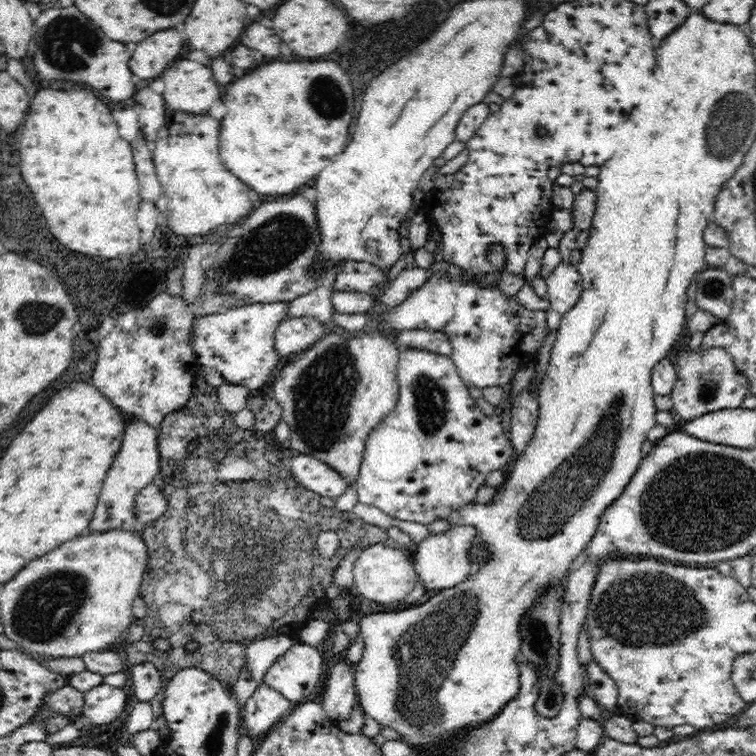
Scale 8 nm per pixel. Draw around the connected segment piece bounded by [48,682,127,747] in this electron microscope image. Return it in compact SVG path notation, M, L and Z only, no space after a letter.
M104 682L89 688L82 693L84 706L78 716L68 721L53 736L48 738L48 743L56 747L68 746L80 729L91 724L92 726L108 724L116 720L126 708L126 692Z

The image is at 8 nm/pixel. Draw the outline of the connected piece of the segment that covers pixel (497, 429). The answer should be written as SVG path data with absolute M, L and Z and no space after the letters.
M406 347L399 351L398 370L396 372L399 386L399 397L394 407L369 433L365 442L365 451L361 465L358 471L357 479L354 487L358 491L360 503L364 503L384 511L387 515L405 520L408 522L417 522L426 526L435 520L446 520L452 512L468 506L468 504L476 504L476 492L486 485L486 479L490 472L506 466L515 456L510 443L504 435L502 423L495 415L486 417L478 403L470 395L469 387L467 387L460 379L459 372L455 367L454 361L449 356L436 354L424 348Z

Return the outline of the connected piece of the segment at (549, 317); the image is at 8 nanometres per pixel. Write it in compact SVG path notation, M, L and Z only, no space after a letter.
M560 263L545 281L548 300L545 327L550 331L558 329L564 316L578 304L584 283L577 267L564 263Z

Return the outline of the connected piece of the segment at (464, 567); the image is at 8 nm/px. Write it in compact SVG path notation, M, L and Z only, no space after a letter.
M456 526L456 528L447 528L446 531L438 535L429 535L417 544L417 548L411 553L413 568L415 569L417 579L422 583L422 589L425 596L430 597L436 592L454 588L457 585L468 581L472 571L478 571L476 565L470 561L469 548L478 532L474 526Z

